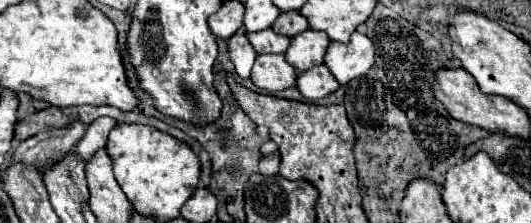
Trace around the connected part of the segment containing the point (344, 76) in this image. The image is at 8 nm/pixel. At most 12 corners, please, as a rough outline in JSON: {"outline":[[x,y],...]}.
{"outline":[[355,31],[331,41],[323,63],[343,85],[375,61],[373,43]]}

